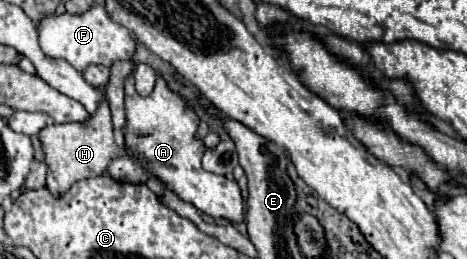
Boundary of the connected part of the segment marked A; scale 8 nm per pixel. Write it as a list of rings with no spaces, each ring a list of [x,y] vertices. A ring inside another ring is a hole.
[[[131,75],[125,79],[125,117],[125,147],[129,153],[135,153],[141,159],[153,177],[159,177],[167,189],[175,191],[183,201],[195,205],[213,219],[223,217],[231,223],[243,221],[243,197],[239,185],[223,175],[207,173],[201,167],[205,147],[203,141],[195,139],[199,119],[191,107],[187,107],[185,99],[173,93],[161,77],[157,79],[153,93],[147,97],[141,97],[135,91],[135,81]]]

